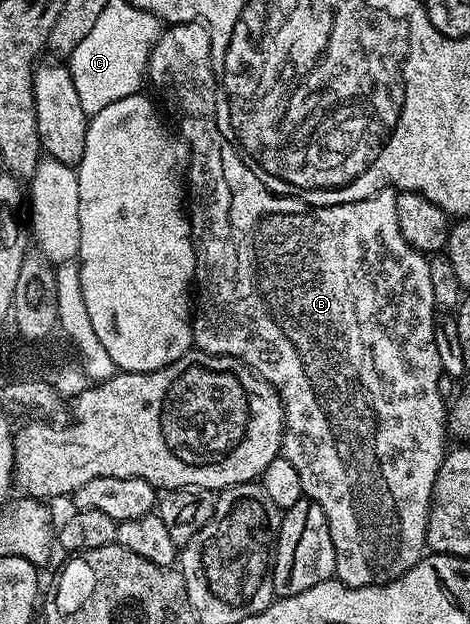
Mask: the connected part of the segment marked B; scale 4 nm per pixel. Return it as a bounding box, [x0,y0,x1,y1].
[146,21,449,589]

